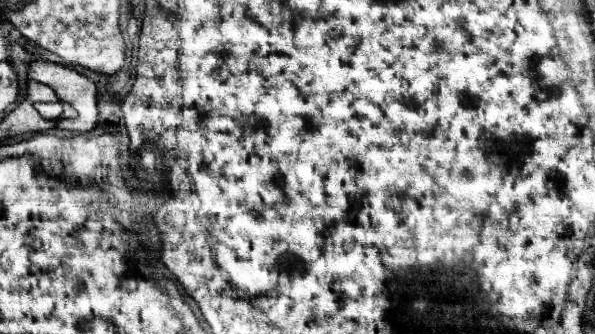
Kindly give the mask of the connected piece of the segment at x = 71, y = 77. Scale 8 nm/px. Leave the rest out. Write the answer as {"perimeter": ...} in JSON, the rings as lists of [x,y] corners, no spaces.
{"perimeter":[[[36,61],[30,65],[28,69],[28,77],[32,81],[38,81],[38,83],[44,83],[48,85],[50,89],[54,89],[54,93],[58,95],[60,101],[66,101],[70,103],[78,115],[74,119],[58,119],[58,127],[60,129],[68,129],[68,131],[80,131],[80,133],[88,133],[92,131],[96,125],[98,125],[98,95],[96,95],[96,85],[82,73],[70,69],[70,67],[64,67],[64,65],[58,65],[58,63],[50,63],[50,61]]]}

